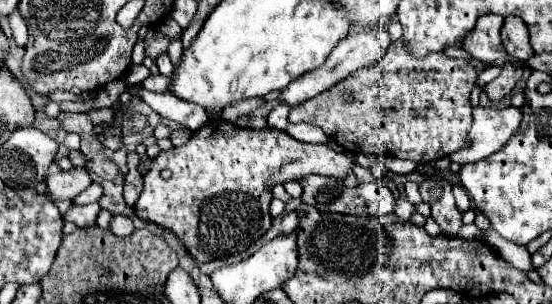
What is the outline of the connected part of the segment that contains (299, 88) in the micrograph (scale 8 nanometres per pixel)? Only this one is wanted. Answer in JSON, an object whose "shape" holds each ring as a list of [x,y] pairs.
{"shape":[[[373,29],[373,31],[359,31],[355,35],[349,35],[345,39],[341,39],[337,43],[337,47],[333,49],[333,53],[329,53],[325,65],[321,65],[321,69],[313,69],[309,73],[305,73],[303,77],[297,77],[293,83],[289,83],[283,93],[281,93],[281,101],[287,103],[287,105],[299,105],[319,93],[323,93],[325,89],[331,89],[333,85],[337,85],[339,81],[343,81],[345,77],[349,77],[351,73],[355,73],[357,69],[363,69],[363,67],[369,67],[369,65],[375,65],[389,49],[391,45],[391,39],[389,39],[389,31],[385,29]]]}

